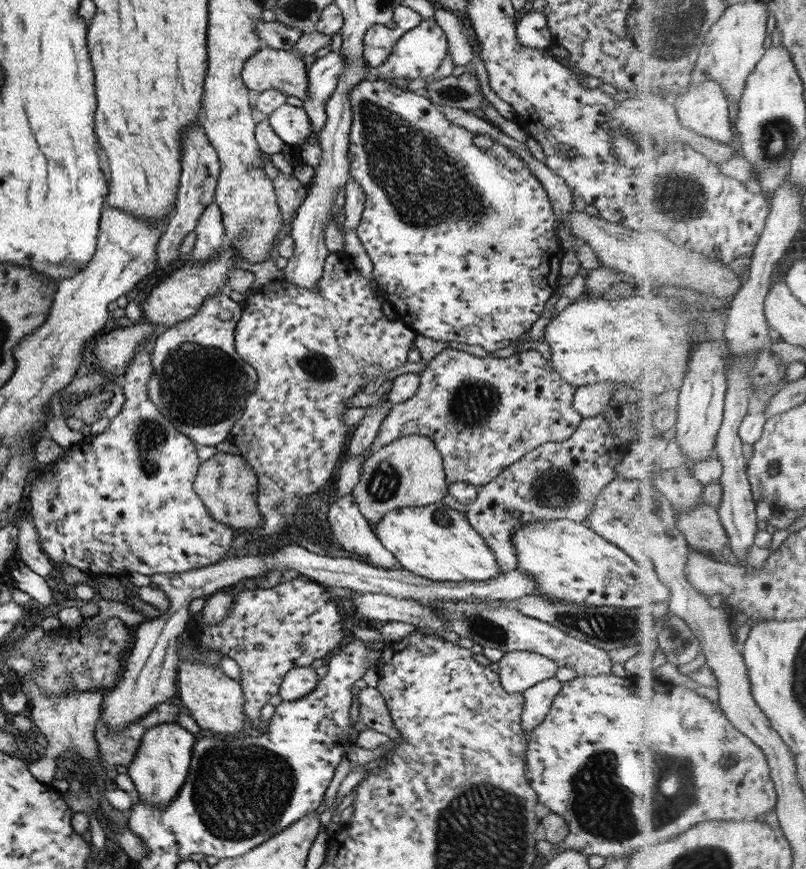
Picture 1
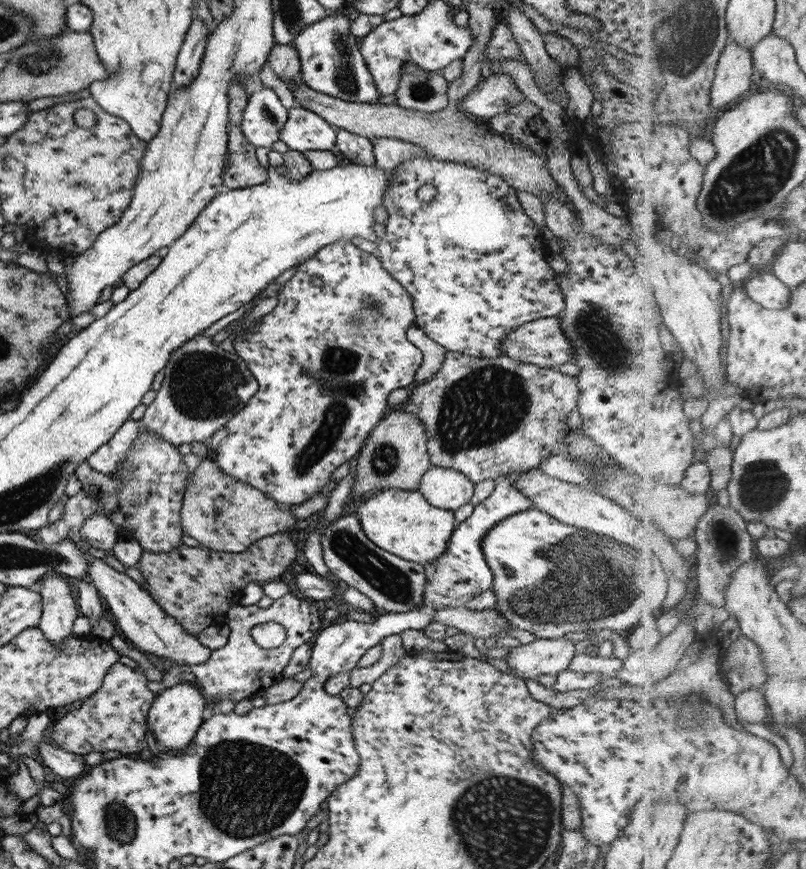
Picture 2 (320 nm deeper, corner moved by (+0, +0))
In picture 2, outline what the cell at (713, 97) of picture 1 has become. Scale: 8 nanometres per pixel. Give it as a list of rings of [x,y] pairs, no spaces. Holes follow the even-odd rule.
[[[730,40],[720,57],[710,94],[716,114],[723,112],[731,102],[747,96],[747,92],[751,90],[753,65],[752,50],[745,50],[738,42]]]

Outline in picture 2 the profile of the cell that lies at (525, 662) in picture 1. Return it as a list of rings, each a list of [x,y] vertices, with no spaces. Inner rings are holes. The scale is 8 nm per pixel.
[[[539,638],[519,647],[510,647],[503,660],[516,677],[536,680],[541,674],[557,674],[567,668],[578,652],[578,644],[566,638]]]

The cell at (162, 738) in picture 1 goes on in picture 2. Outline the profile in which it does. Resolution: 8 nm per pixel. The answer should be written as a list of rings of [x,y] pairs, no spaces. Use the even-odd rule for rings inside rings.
[[[187,681],[175,683],[169,688],[160,689],[154,695],[151,706],[146,714],[146,726],[155,740],[165,748],[165,752],[181,750],[193,739],[202,723],[203,708],[208,700],[204,698],[197,684]]]

